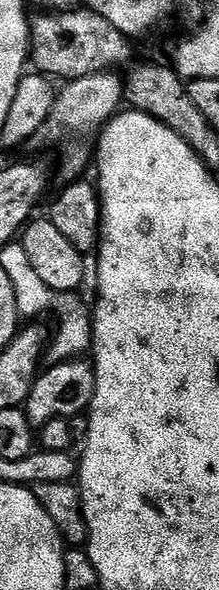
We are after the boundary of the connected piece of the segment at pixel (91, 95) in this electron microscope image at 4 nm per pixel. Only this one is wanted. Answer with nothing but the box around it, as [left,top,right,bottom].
[32,71,124,181]

